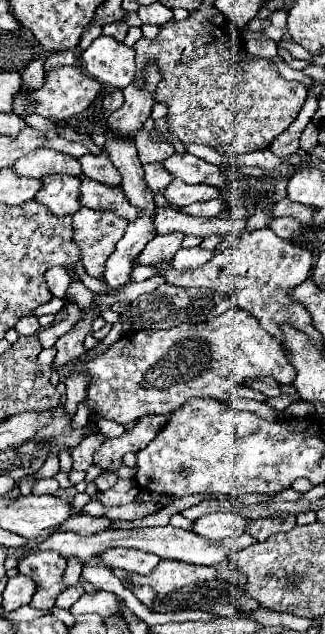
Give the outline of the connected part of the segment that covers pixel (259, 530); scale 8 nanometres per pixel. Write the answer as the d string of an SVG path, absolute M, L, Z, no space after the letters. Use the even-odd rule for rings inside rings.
M261 518L261 520L251 520L251 526L247 528L247 534L251 534L255 540L263 542L271 534L279 532L289 532L295 528L295 518Z

